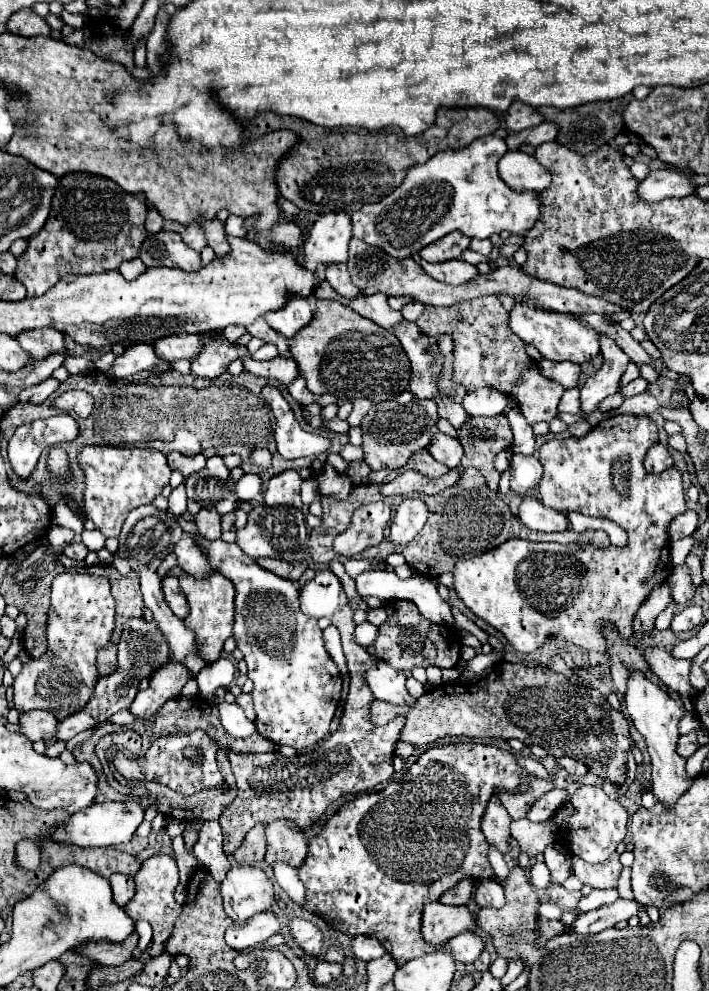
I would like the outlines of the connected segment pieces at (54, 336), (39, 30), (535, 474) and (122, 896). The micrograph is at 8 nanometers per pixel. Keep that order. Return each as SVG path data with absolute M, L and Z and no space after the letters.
M45 327L45 329L33 329L33 331L23 331L17 337L19 345L29 351L31 355L35 355L37 359L45 359L51 353L63 353L65 351L65 341L63 341L63 333L55 331L53 327Z
M19 9L9 17L7 31L23 37L35 37L35 35L49 35L49 25L45 23L43 17L35 15L31 9Z
M515 453L511 463L511 491L517 495L529 495L531 489L539 485L541 463L535 457L525 457Z
M114 873L109 877L109 882L115 903L124 906L133 899L133 895L135 895L133 877L121 873Z

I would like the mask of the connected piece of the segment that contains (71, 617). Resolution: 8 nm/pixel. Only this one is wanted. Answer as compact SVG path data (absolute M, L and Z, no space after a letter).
M61 573L53 579L51 587L51 611L47 621L47 653L41 659L33 659L31 663L23 665L23 671L15 677L13 701L17 703L19 713L27 713L31 709L45 709L53 711L57 719L65 719L67 715L77 713L81 707L87 705L91 699L93 687L99 679L95 669L97 649L109 643L109 637L115 627L115 601L111 597L107 577L95 577L89 573Z

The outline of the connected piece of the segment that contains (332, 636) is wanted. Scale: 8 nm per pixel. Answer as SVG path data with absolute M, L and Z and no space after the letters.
M330 625L323 631L323 640L327 653L331 655L331 659L335 661L335 665L339 667L341 675L347 675L347 665L345 665L345 655L341 649L341 641L339 641L339 631L335 629L334 625Z

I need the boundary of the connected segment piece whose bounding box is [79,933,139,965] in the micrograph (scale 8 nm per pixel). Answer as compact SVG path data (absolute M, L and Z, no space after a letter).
M133 933L129 939L121 941L121 943L109 943L109 941L97 941L97 943L87 943L83 947L79 947L79 951L83 955L87 955L89 959L93 959L95 963L101 965L121 965L125 961L129 961L133 955L133 949L137 947L139 941L139 933Z

